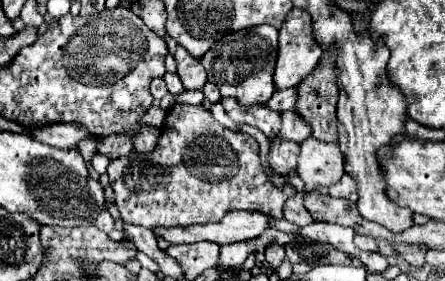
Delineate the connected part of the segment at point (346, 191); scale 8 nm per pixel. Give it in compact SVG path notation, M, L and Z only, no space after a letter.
M346 173L336 185L332 185L328 189L328 193L332 193L332 197L346 197L350 201L358 201L358 193L356 193L356 181L352 181L352 177Z

